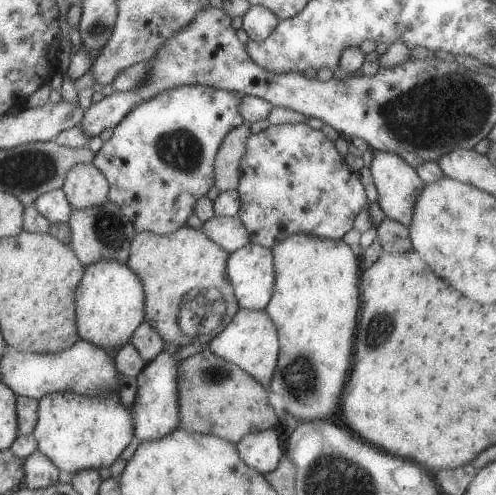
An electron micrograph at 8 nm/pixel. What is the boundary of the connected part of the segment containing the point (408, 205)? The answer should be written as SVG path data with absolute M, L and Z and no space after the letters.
M373 151L373 155L374 159L372 160L370 171L378 189L380 208L384 211L387 218L392 218L392 220L396 220L409 228L412 223L414 204L416 204L416 200L418 200L425 183L416 173L416 169L407 164L406 160L402 159L402 156L392 152L381 151Z

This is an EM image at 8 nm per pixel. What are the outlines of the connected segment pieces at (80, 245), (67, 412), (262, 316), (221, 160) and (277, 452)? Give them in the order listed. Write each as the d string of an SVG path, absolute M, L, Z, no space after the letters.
M112 200L88 209L74 209L68 226L71 232L70 246L83 266L94 264L102 258L118 260L120 264L128 263L131 243L137 233L124 212Z
M64 392L39 401L38 422L33 436L37 441L37 450L48 456L66 477L84 468L111 467L135 437L134 418L130 417L130 410L123 406L119 393L90 397Z
M239 309L232 322L218 330L208 348L215 356L242 368L269 391L279 358L280 342L278 330L264 309Z
M240 124L230 130L215 161L215 185L221 191L237 190L240 181L240 160L246 154L246 140L251 136L250 124Z
M275 429L248 434L238 442L237 448L242 461L264 475L274 471L284 457L280 436Z

